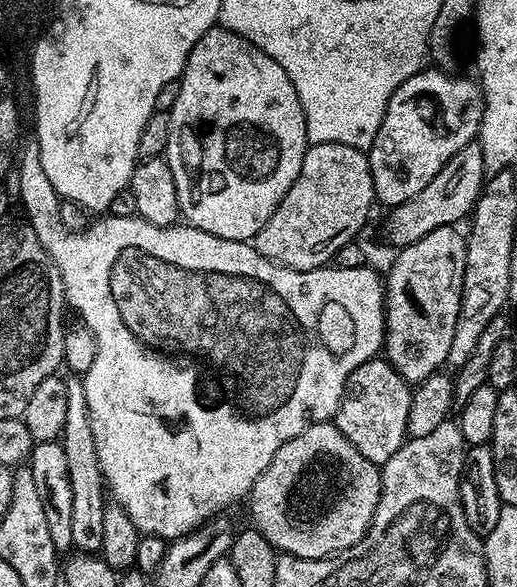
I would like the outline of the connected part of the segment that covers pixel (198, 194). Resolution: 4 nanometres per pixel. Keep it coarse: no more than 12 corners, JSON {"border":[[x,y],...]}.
{"border":[[191,49],[163,156],[180,218],[251,241],[311,144],[283,65]]}

